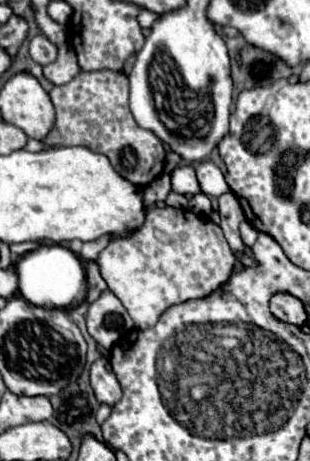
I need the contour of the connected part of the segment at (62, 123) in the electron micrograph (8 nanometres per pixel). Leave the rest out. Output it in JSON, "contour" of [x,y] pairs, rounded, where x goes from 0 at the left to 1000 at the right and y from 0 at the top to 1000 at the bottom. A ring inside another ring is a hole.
{"contour":[[[258,156],[239,174],[161,195],[181,260],[135,304],[148,317],[271,317],[335,334],[368,369],[465,408],[529,369],[529,312],[477,282],[458,282],[413,234],[413,169],[387,156]]]}

